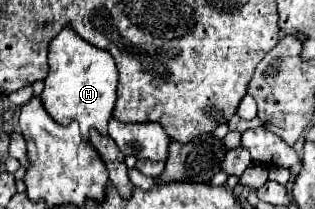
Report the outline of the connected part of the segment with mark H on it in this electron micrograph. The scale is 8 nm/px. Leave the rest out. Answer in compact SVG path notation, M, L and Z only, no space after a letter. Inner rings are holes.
M63 28L49 44L49 74L45 78L41 100L55 122L69 124L71 120L77 120L81 136L87 140L91 128L107 134L107 124L115 106L117 78L115 60L107 50L81 40L71 28Z

